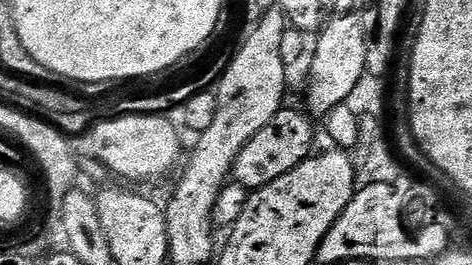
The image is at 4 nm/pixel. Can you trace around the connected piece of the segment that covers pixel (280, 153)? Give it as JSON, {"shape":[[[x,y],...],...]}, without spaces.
{"shape":[[[282,107],[281,112],[275,114],[273,121],[263,126],[263,130],[259,130],[259,134],[255,134],[255,138],[251,138],[251,142],[247,142],[243,150],[239,150],[239,158],[235,158],[231,173],[236,183],[250,190],[262,188],[267,186],[267,182],[275,182],[275,178],[283,178],[287,170],[295,170],[295,166],[309,159],[314,151],[314,121],[304,111],[296,112],[289,107]]]}

